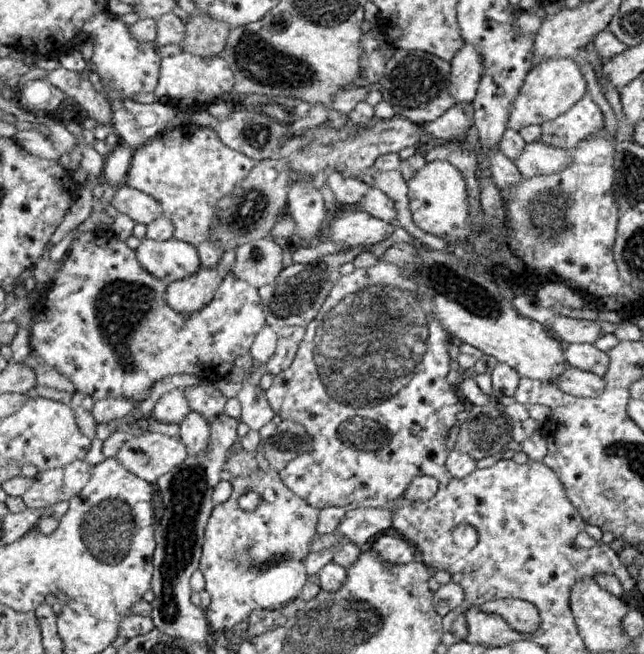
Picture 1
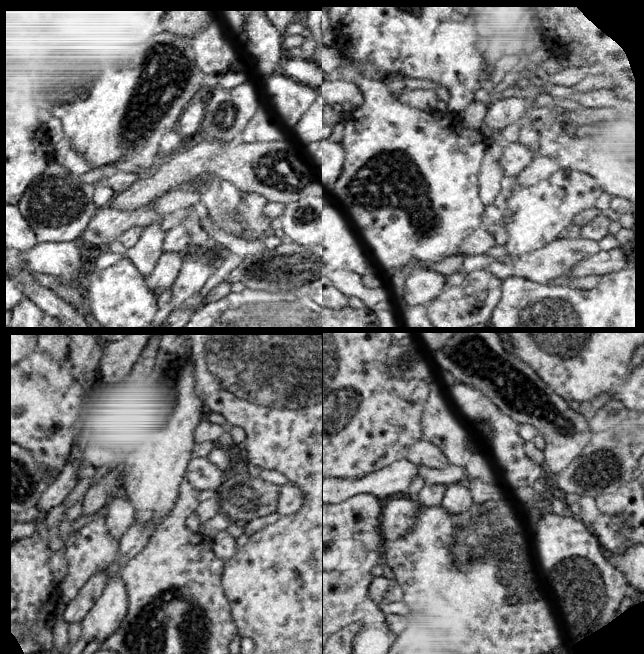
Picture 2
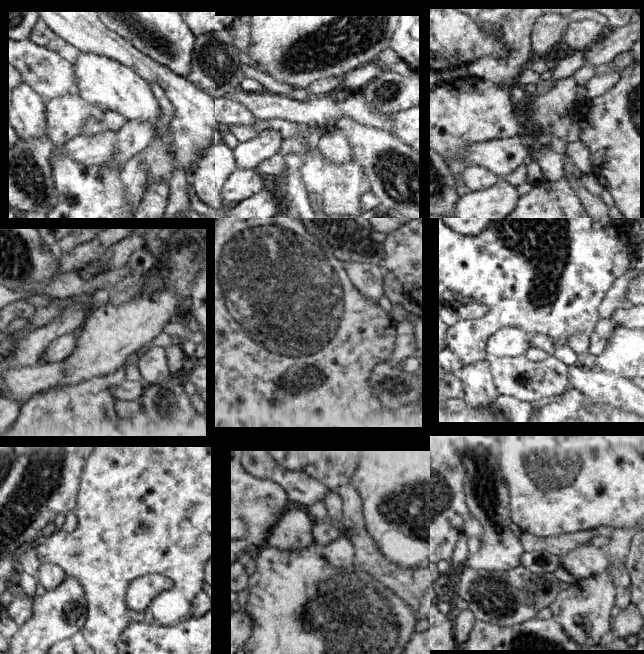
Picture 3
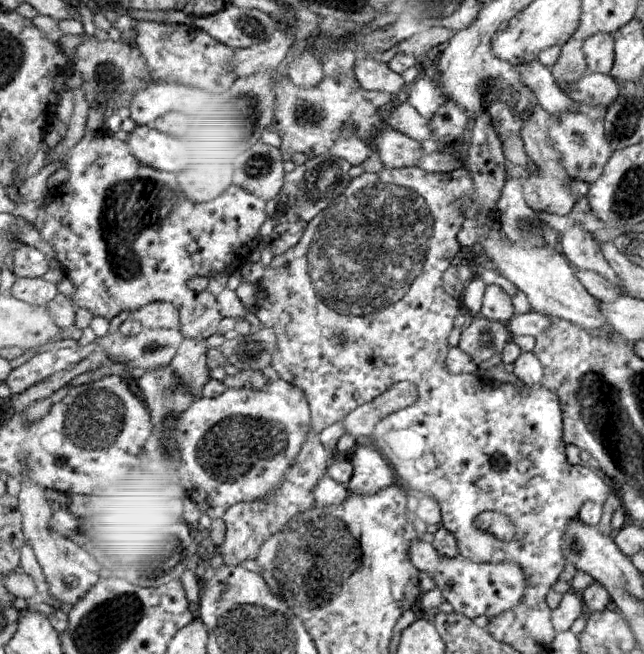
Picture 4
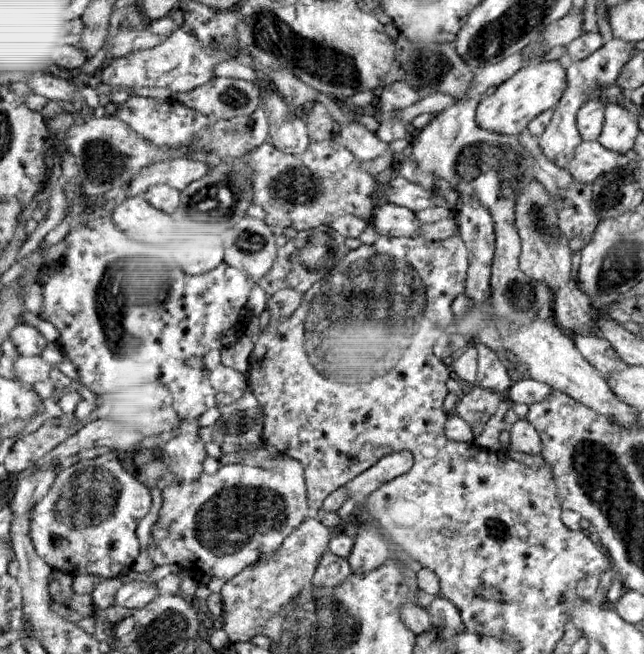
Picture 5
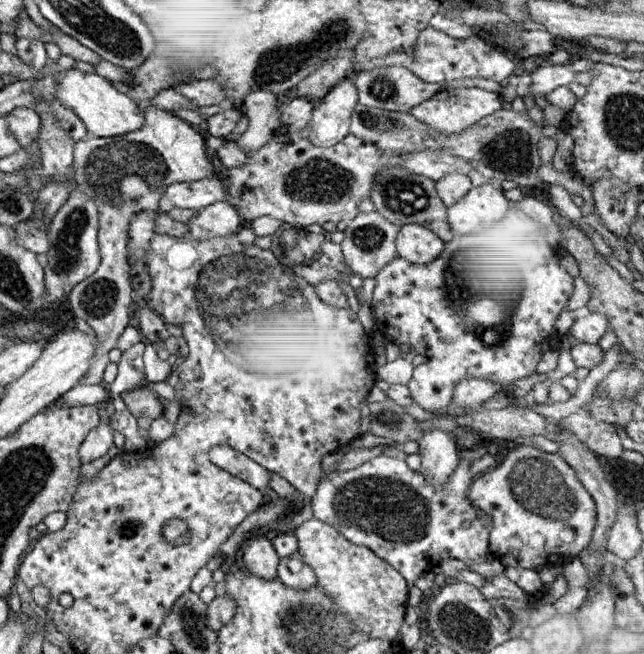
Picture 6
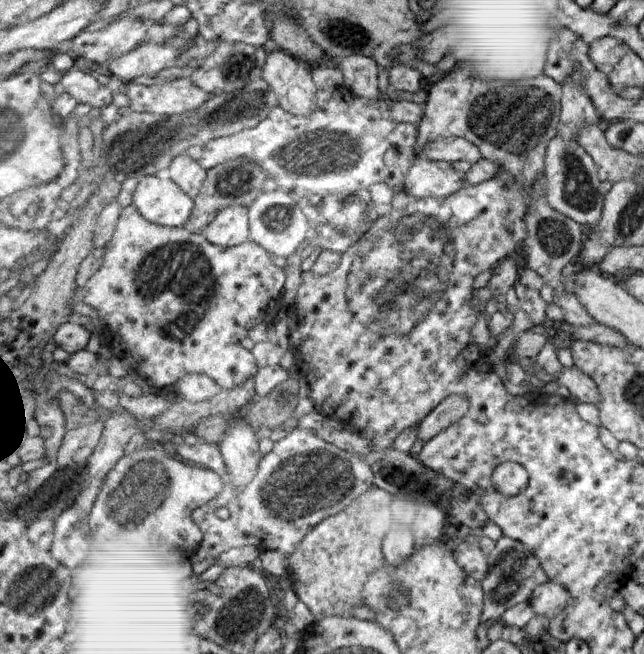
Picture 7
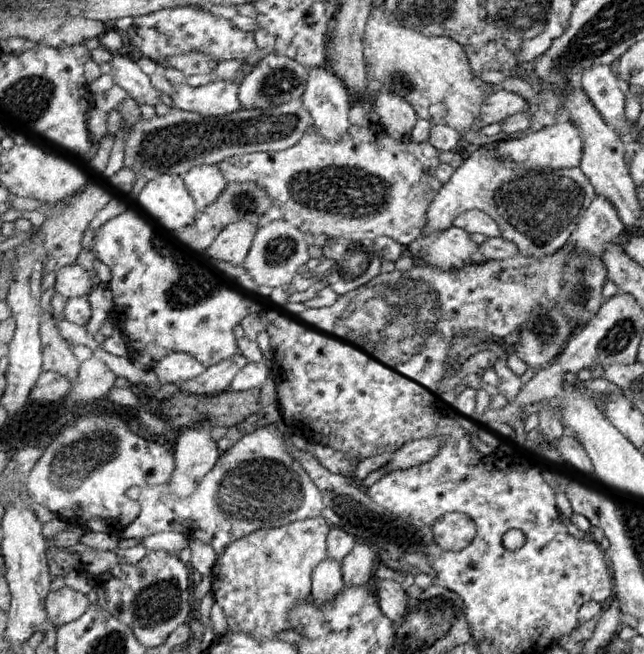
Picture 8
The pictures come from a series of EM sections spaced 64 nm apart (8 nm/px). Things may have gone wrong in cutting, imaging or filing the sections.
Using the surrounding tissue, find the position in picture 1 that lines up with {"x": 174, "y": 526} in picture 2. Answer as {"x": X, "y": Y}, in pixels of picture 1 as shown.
{"x": 558, "y": 402}

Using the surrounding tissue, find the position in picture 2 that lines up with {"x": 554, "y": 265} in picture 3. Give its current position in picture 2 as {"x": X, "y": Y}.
{"x": 418, "y": 197}

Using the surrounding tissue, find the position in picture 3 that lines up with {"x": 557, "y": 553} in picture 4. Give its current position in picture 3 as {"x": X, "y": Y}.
{"x": 89, "y": 618}

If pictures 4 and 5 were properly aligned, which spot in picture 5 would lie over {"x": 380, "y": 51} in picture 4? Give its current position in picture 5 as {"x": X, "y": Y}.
{"x": 369, "y": 122}

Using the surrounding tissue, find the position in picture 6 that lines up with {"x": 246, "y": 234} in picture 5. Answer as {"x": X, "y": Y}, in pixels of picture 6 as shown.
{"x": 371, "y": 228}

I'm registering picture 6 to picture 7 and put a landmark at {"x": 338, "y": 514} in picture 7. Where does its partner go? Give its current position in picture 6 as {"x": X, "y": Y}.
{"x": 351, "y": 542}

